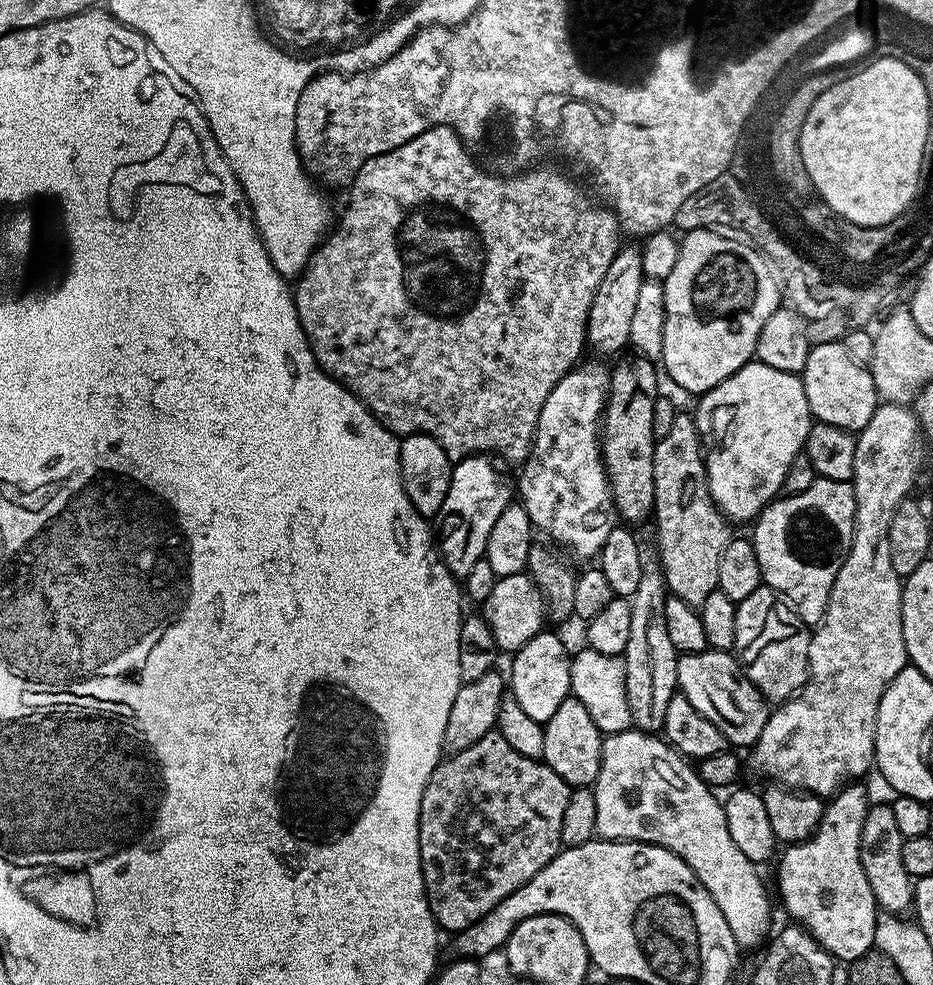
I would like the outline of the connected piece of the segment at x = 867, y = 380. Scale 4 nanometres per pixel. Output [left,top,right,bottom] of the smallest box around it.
[802,343,878,434]

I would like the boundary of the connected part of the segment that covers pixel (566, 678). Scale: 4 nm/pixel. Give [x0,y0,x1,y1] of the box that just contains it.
[510,630,572,724]

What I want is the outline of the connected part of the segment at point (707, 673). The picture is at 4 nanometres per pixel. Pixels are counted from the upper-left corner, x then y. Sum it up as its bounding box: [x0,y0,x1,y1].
[678,650,770,745]

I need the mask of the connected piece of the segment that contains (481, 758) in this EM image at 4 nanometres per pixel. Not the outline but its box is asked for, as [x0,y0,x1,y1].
[418,730,569,934]

